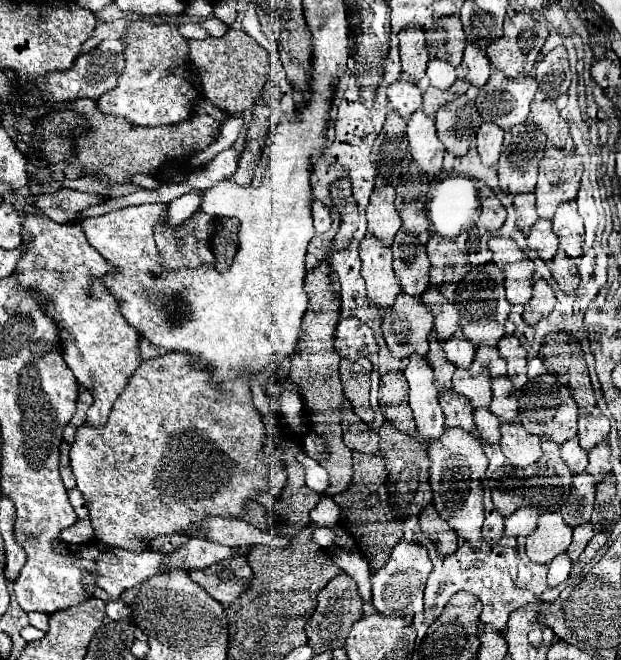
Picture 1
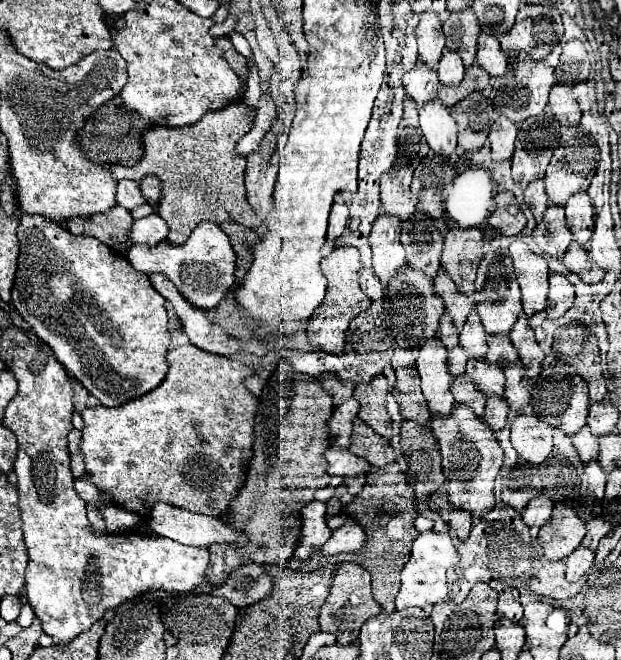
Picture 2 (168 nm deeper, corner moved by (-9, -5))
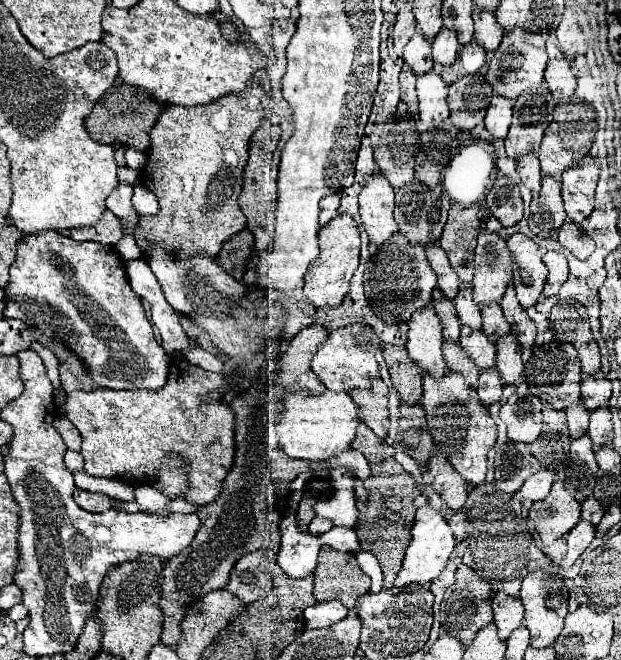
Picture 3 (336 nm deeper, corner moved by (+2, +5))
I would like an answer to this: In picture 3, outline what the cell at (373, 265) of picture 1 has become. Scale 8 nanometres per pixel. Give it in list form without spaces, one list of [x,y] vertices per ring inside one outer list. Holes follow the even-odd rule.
[[[374,174],[360,192],[360,218],[370,246],[382,246],[398,226],[394,222],[394,192],[382,174]]]

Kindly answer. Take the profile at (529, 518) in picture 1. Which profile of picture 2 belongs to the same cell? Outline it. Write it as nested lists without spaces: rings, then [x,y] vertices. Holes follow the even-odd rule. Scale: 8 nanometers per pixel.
[[[541,494],[541,496],[533,498],[523,510],[525,524],[527,526],[543,526],[543,522],[547,522],[551,518],[553,506],[555,506],[555,502],[547,494]]]

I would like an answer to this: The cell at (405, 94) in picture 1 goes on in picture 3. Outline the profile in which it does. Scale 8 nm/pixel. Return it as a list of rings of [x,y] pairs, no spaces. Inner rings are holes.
[[[418,32],[410,38],[410,42],[404,48],[404,68],[412,70],[418,76],[434,68],[432,54],[430,54],[430,42]]]

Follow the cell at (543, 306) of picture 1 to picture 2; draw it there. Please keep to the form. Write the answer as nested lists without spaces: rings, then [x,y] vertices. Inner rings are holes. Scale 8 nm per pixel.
[[[563,274],[549,276],[549,300],[547,300],[547,318],[557,320],[561,318],[575,300],[575,286]]]

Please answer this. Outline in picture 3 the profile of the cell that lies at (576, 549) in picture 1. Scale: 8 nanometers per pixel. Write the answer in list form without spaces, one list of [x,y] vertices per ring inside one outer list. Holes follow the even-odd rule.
[[[590,496],[588,500],[584,500],[582,502],[582,520],[586,520],[586,522],[592,522],[594,526],[600,522],[600,518],[602,518],[602,506],[600,506],[600,502],[594,498],[594,496]]]

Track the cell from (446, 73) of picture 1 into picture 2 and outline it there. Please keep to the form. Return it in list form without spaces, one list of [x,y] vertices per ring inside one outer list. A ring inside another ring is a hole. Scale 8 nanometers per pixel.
[[[443,50],[443,56],[437,64],[437,74],[439,74],[439,80],[443,86],[459,86],[459,82],[463,80],[463,62],[461,62],[461,56],[453,50]]]

